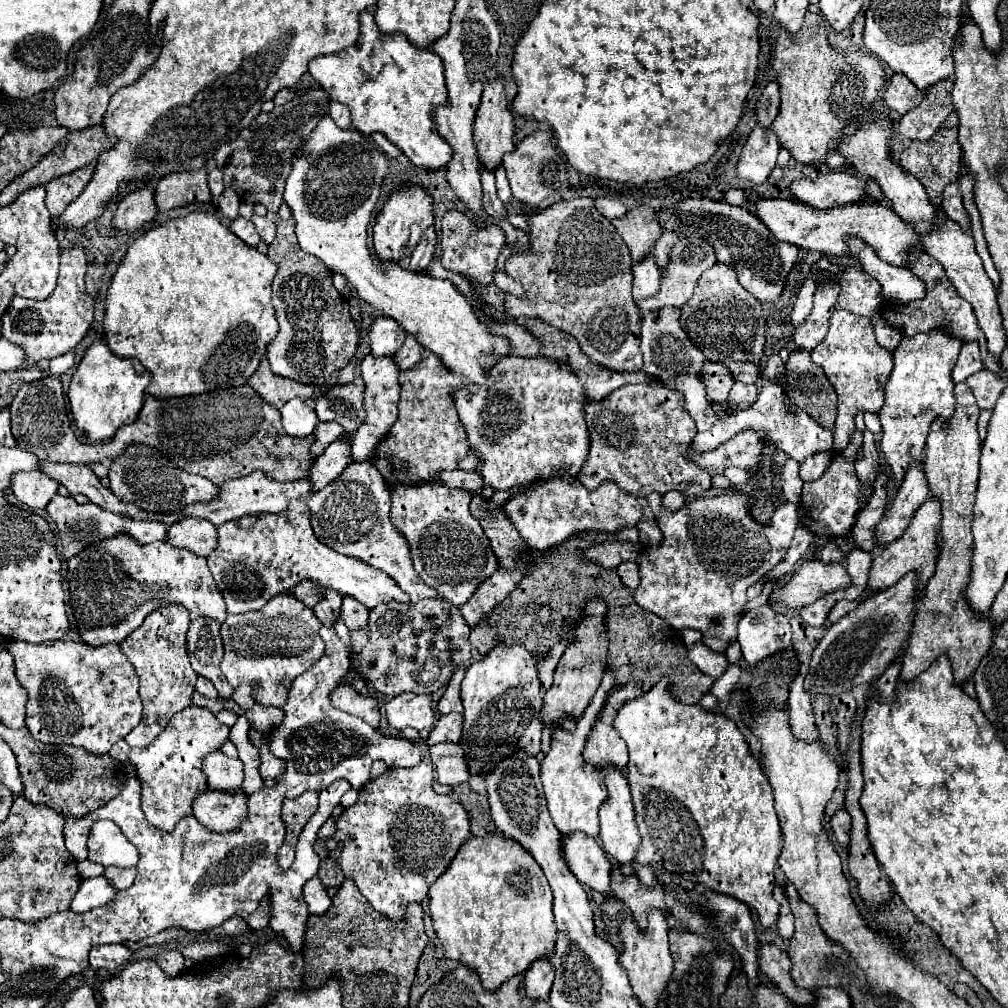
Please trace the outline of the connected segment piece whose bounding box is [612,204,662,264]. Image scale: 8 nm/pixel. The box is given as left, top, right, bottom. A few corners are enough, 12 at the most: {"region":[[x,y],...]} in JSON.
{"region":[[634,206],[612,220],[634,264],[662,236],[652,206]]}

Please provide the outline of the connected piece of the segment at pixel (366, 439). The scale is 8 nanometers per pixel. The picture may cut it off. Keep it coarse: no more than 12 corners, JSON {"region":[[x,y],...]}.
{"region":[[392,358],[362,360],[366,418],[352,460],[370,460],[396,422],[400,368]]}

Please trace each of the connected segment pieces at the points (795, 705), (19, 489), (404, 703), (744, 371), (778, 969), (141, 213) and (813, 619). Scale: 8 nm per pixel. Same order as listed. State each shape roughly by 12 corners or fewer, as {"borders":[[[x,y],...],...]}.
{"borders":[[[804,674],[790,682],[788,710],[800,740],[818,736]],[[42,472],[12,474],[10,490],[22,504],[44,510],[56,480]],[[404,692],[386,704],[392,728],[430,730],[430,696]],[[724,362],[734,376],[754,384],[760,374],[756,364]],[[760,944],[760,971],[794,1004],[812,1004],[814,996],[792,982],[788,954]],[[150,186],[128,192],[116,204],[112,226],[140,230],[156,216]],[[820,598],[800,608],[810,626],[824,626],[834,598]]]}

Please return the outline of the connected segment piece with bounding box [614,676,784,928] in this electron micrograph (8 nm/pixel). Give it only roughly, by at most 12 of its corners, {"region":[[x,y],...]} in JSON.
{"region":[[664,680],[614,726],[636,862],[778,918],[784,834],[736,722]]}

